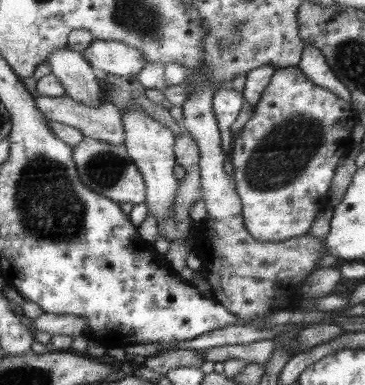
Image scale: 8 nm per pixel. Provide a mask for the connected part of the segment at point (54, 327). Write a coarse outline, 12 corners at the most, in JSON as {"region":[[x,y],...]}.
{"region":[[44,312],[33,329],[51,336],[78,336],[86,320],[72,314]]}

